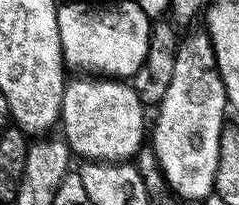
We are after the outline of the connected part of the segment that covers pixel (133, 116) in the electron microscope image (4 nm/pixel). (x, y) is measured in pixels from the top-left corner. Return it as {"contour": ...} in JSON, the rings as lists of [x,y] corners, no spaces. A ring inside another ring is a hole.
{"contour":[[[74,77],[69,80],[62,98],[62,118],[60,131],[75,156],[82,161],[100,163],[121,163],[130,161],[143,150],[144,140],[148,135],[148,115],[144,112],[144,104],[136,97],[133,86],[129,82],[113,77]]]}

